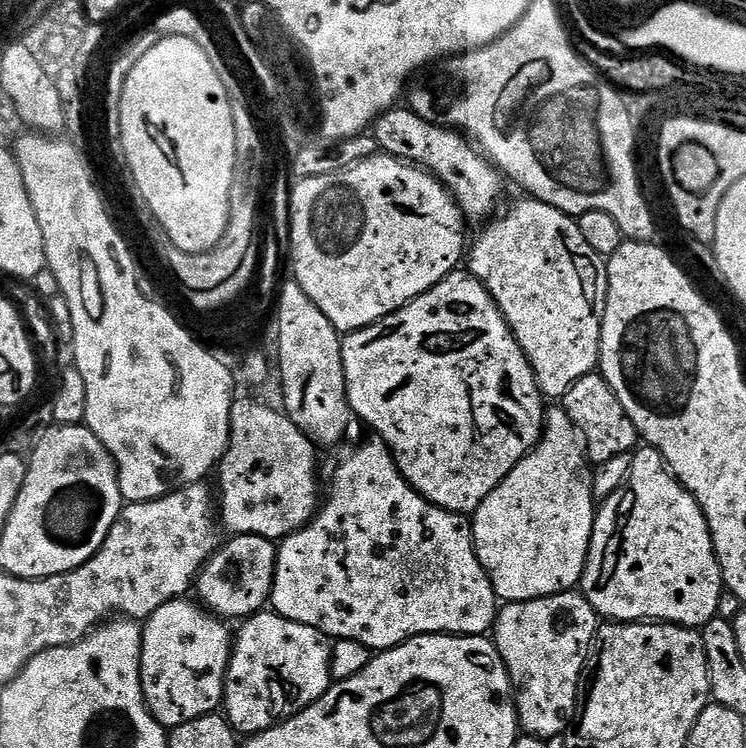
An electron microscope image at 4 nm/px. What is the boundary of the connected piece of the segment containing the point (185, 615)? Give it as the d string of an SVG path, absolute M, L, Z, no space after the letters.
M181 598L166 602L154 614L143 621L141 638L141 682L144 700L153 718L165 730L171 730L182 722L213 715L221 707L224 698L224 679L232 657L233 633L221 617L212 615L207 608L191 599Z

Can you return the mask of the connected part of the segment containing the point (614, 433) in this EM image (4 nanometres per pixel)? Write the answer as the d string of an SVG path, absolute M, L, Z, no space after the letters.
M593 374L574 382L571 390L562 398L562 406L574 422L589 465L610 462L610 458L618 458L618 454L629 454L637 447L634 422L630 422L626 410L622 410L622 402L618 402L614 390L610 390L603 376Z

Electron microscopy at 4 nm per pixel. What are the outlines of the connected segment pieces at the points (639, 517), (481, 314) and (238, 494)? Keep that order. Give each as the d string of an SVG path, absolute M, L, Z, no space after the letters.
M640 446L631 453L631 458L623 488L599 505L579 591L590 602L597 617L608 622L663 622L703 629L705 624L717 619L719 598L726 591L704 512L669 472L658 450Z
M467 270L451 272L446 278L442 278L442 282L438 282L394 314L370 326L359 328L356 332L347 333L342 340L342 366L346 374L348 401L355 419L365 420L376 431L373 433L388 447L396 469L405 482L418 495L425 496L431 504L445 508L447 512L475 513L477 506L508 477L510 470L514 470L522 457L535 448L540 433L544 430L546 400L540 394L540 387L536 385L536 376L532 373L530 362L504 321L500 308L492 301L492 295L484 289L484 283Z
M233 399L228 449L219 462L220 477L215 484L218 489L218 520L228 534L261 536L279 542L299 528L305 528L318 511L322 500L322 484L316 481L317 449L304 432L294 426L292 419L279 407L276 408L267 408L256 400Z

